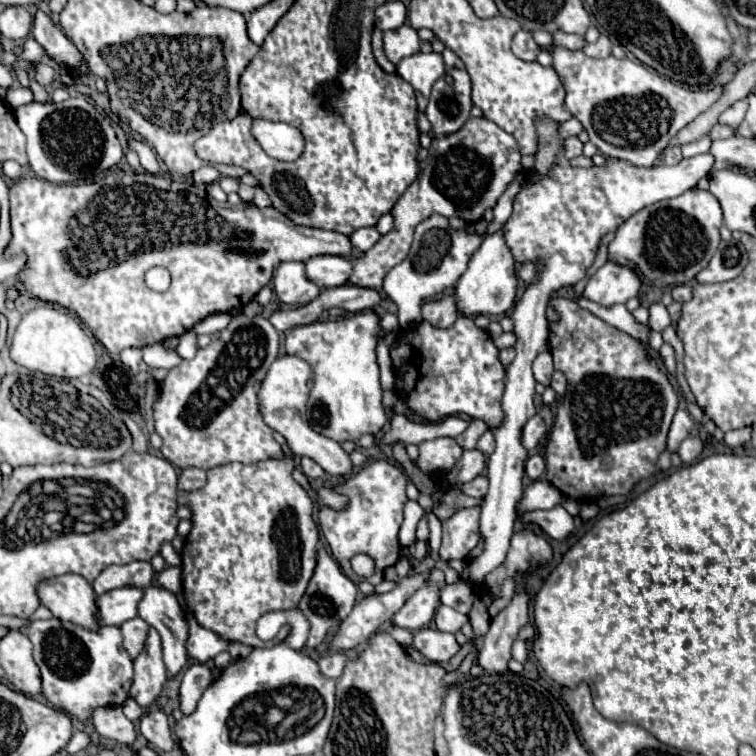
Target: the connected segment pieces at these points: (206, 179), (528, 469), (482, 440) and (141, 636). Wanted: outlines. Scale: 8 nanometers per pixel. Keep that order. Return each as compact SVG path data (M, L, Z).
M205 165L205 167L201 167L199 171L195 171L193 173L193 181L195 183L205 183L205 185L209 185L209 183L213 183L213 181L217 181L221 175L217 173L217 169L215 167L211 167L211 165Z
M531 455L529 461L525 463L525 473L529 475L529 479L539 479L545 473L545 461L541 455Z
M485 431L485 433L479 437L477 449L479 449L481 453L485 453L485 455L491 455L491 453L493 453L493 449L495 449L495 437L493 437L491 431Z
M141 617L129 619L129 621L125 621L121 625L121 631L123 631L123 647L125 647L125 651L129 653L131 659L137 659L139 653L143 651L145 639L147 639L147 629L149 629L149 625Z

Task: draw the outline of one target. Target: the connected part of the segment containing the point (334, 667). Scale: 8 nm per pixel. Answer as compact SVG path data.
M325 655L319 659L319 667L321 667L321 673L325 677L337 677L343 673L343 667L347 663L347 655Z

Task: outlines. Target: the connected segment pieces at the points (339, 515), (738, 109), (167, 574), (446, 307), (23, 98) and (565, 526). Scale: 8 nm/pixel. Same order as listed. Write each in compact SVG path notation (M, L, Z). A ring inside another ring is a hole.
M375 459L371 463L367 463L357 475L349 477L345 483L337 485L333 491L339 495L345 495L349 499L347 507L337 511L331 509L327 505L319 507L319 525L321 531L331 547L333 557L337 559L341 571L353 581L353 583L361 583L361 581L369 581L373 585L379 585L385 577L385 569L393 567L399 557L401 557L401 543L397 539L401 521L403 521L403 505L407 501L405 495L405 485L407 485L407 477L401 469L397 469L395 465L391 465L387 459ZM355 553L367 553L375 559L375 575L361 579L359 575L355 575L351 571L349 559Z
M741 99L741 101L735 101L727 111L723 111L719 117L719 123L721 125L729 125L729 127L733 127L733 129L737 129L737 125L743 121L743 117L745 117L745 113L747 113L747 109L749 109L749 103L745 101L745 99Z
M165 567L165 571L157 575L157 583L177 595L181 591L181 567Z
M447 295L447 297L439 299L439 301L427 301L423 305L421 315L423 315L423 321L431 323L433 327L447 329L447 327L451 327L455 323L455 319L457 319L459 313L457 313L453 295Z
M11 87L11 89L7 89L7 101L11 103L11 107L19 107L19 105L31 103L31 101L33 101L31 89L25 89L25 87Z
M559 505L547 511L527 511L519 517L523 523L537 525L551 539L563 541L573 531L573 517Z

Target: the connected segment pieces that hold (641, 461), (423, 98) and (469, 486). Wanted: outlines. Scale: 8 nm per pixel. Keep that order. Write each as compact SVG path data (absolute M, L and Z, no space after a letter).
M553 297L551 307L559 319L549 323L549 349L555 369L563 371L573 385L567 385L565 395L557 403L555 423L545 447L547 481L577 501L595 501L601 495L627 495L639 479L651 477L657 471L655 463L667 447L667 433L679 405L679 391L631 335L581 309L573 299Z
M415 53L397 65L397 73L415 89L419 111L425 111L433 83L445 73L445 61L441 53Z
M479 475L479 477L475 477L471 483L465 483L465 485L461 487L461 491L463 491L465 495L471 495L471 497L483 497L483 495L487 493L487 485L489 485L487 477L485 477L485 475Z

